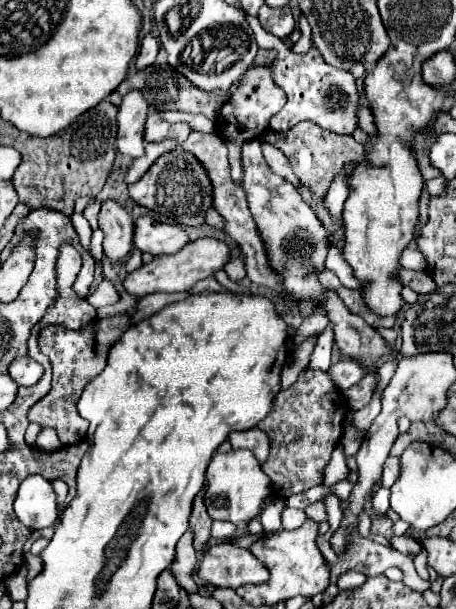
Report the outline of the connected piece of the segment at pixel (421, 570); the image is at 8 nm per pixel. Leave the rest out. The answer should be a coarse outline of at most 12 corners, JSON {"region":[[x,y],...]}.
{"region":[[421,544],[421,552],[415,558],[417,573],[423,579],[429,580],[427,570],[427,552]]}

